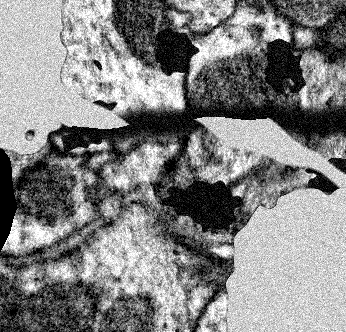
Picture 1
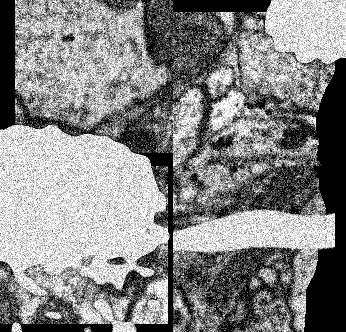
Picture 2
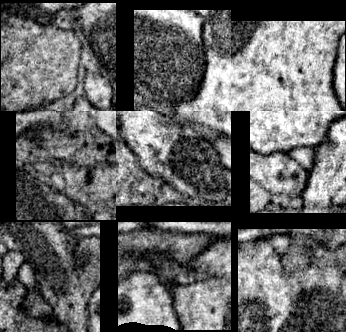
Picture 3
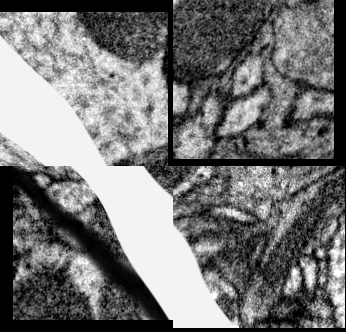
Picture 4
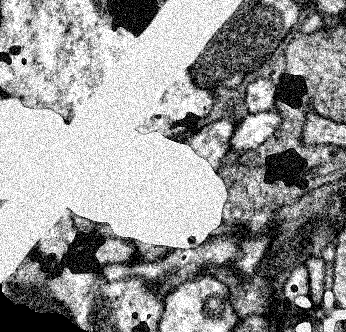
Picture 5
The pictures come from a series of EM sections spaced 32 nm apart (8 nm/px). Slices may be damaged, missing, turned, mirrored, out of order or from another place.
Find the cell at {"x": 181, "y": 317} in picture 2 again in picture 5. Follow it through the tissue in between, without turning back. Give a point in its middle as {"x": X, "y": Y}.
{"x": 195, "y": 312}

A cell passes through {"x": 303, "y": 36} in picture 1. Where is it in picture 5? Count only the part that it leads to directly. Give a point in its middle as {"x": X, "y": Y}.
{"x": 313, "y": 24}

